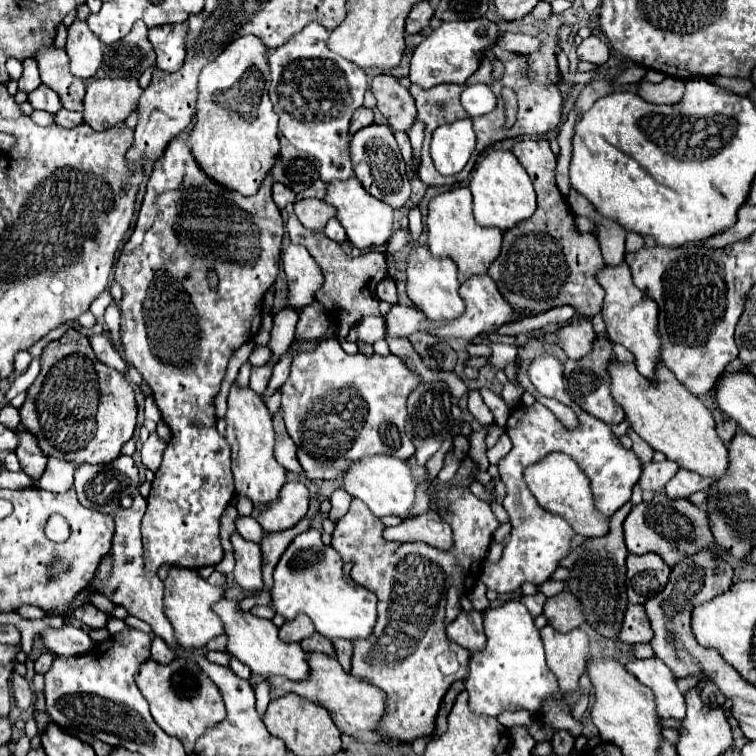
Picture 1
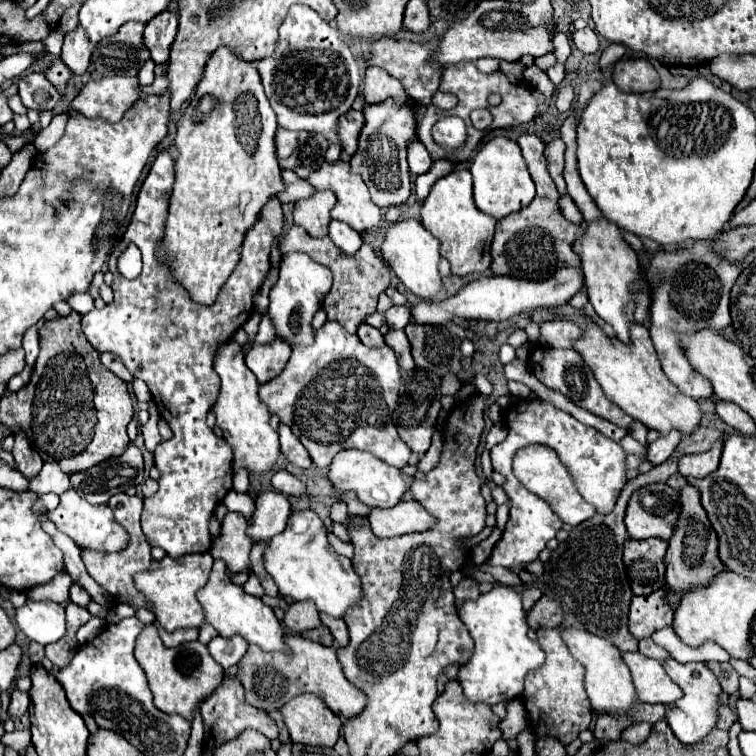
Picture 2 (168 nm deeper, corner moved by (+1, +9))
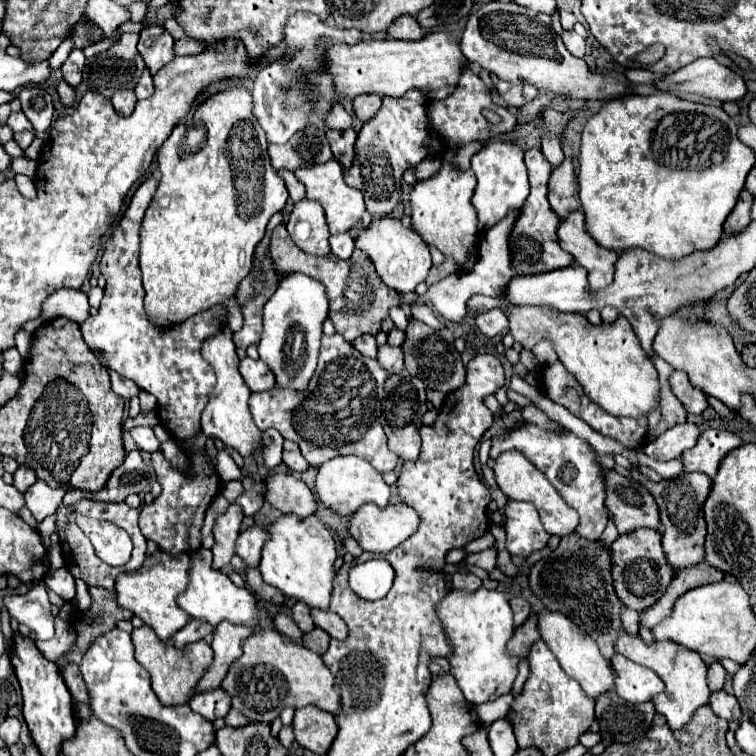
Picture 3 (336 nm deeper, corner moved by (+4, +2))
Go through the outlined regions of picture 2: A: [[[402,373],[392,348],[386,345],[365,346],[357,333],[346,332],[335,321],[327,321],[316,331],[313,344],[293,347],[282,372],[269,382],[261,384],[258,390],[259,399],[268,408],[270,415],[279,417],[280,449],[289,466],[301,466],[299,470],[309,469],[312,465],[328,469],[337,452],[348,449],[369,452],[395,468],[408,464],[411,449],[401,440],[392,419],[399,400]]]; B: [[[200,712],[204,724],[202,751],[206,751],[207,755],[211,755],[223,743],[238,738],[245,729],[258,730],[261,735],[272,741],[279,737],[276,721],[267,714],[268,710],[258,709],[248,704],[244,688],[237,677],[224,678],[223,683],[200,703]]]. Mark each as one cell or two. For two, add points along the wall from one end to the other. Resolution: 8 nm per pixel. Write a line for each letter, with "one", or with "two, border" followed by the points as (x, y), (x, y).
A: two, border (280, 424), (284, 423), (291, 430), (308, 453), (313, 464)
B: one

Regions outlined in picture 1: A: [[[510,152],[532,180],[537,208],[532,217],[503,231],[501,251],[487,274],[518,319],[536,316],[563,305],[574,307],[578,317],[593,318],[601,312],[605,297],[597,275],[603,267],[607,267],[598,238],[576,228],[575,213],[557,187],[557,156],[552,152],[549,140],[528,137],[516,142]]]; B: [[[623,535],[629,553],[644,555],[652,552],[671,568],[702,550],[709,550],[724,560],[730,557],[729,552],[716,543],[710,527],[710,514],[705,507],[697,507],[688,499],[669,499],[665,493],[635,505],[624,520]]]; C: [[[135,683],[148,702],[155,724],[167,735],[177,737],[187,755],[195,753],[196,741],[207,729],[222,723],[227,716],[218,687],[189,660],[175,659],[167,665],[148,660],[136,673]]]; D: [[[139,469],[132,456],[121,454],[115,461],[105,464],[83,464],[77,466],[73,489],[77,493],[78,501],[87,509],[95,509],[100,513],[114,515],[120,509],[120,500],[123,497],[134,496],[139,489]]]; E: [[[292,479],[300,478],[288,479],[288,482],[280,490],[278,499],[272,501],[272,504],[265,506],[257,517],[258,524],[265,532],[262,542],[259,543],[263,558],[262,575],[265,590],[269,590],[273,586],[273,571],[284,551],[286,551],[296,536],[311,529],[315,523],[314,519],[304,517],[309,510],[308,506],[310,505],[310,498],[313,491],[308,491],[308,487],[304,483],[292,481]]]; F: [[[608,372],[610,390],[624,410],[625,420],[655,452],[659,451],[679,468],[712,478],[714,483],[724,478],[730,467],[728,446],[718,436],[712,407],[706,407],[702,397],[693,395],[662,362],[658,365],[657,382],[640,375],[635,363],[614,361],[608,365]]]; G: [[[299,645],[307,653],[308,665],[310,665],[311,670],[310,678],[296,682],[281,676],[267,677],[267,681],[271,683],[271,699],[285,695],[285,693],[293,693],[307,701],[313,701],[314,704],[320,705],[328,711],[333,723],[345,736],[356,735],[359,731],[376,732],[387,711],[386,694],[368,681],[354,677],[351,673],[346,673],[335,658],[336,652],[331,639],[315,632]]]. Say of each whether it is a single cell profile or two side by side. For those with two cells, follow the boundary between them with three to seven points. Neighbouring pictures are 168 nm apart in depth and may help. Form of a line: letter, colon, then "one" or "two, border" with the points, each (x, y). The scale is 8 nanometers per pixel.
A: one
B: one
C: one
D: one
E: two, border (303, 516), (297, 523), (288, 528), (265, 533)
F: one
G: two, border (307, 654), (316, 651), (334, 657)

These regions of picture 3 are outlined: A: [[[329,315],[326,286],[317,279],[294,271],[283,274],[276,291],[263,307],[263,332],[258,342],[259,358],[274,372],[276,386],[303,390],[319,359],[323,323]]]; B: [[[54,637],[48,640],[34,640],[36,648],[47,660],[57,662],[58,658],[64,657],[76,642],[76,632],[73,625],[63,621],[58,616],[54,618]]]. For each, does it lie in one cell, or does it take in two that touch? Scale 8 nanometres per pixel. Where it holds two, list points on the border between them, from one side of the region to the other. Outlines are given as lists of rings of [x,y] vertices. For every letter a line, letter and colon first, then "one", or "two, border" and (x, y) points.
A: one
B: one

